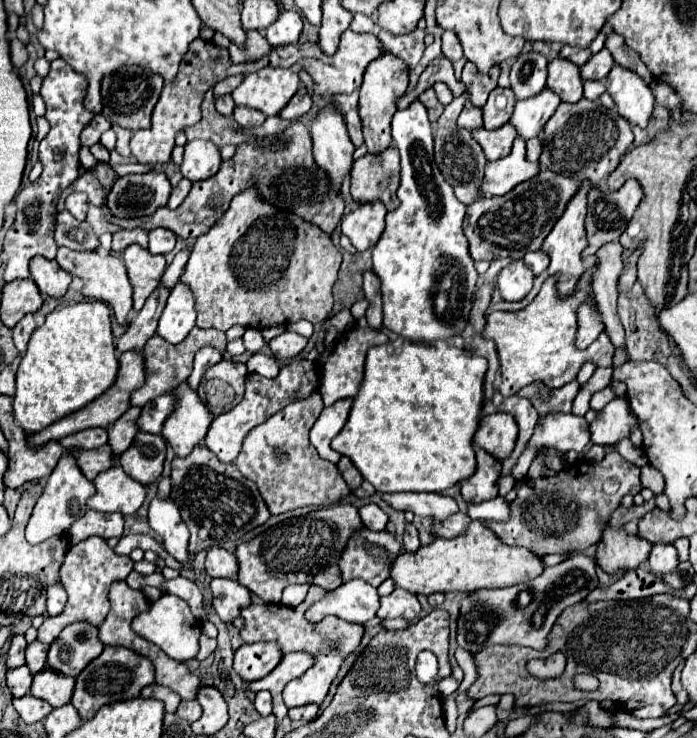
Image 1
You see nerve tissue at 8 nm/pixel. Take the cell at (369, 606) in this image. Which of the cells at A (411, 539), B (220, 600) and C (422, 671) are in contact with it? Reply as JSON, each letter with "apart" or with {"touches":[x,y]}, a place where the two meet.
{"A":"apart","B":"apart","C":"apart"}

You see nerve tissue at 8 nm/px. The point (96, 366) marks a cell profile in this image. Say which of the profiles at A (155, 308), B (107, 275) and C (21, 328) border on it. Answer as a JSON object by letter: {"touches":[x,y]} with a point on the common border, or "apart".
{"A":{"touches":[115,348]},"B":{"touches":[103,302]},"C":{"touches":[28,341]}}

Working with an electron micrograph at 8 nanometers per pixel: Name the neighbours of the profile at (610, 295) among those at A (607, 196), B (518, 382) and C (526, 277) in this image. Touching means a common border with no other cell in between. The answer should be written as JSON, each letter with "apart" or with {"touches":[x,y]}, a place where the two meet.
{"A":{"touches":[603,245]},"B":{"touches":[609,339]},"C":"apart"}

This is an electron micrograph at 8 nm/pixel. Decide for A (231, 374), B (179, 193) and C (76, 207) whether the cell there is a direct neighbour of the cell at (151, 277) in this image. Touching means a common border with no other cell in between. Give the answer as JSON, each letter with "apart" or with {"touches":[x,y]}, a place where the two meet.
{"A":"apart","B":"apart","C":"apart"}

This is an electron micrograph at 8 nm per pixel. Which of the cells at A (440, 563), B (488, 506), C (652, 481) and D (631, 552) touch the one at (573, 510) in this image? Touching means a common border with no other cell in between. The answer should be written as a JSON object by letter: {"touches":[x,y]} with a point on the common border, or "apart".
{"A":{"touches":[507,543]},"B":{"touches":[499,520]},"C":{"touches":[640,478]},"D":{"touches":[601,533]}}

